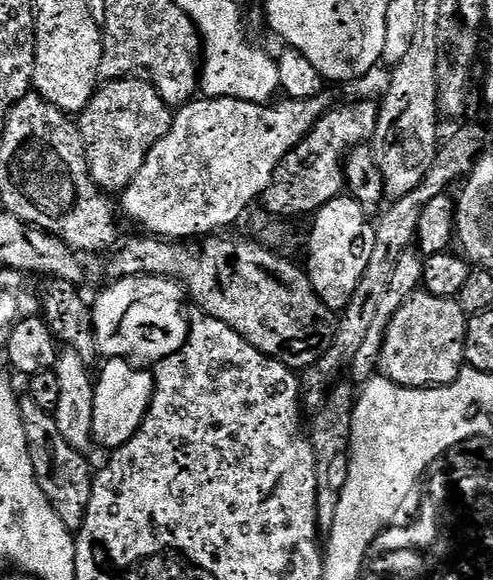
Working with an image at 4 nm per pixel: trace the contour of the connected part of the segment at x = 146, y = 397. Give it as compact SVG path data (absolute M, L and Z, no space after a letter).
M109 358L104 364L104 370L95 382L94 439L108 449L116 450L127 445L142 429L155 398L156 379L149 370L137 367L125 358Z

